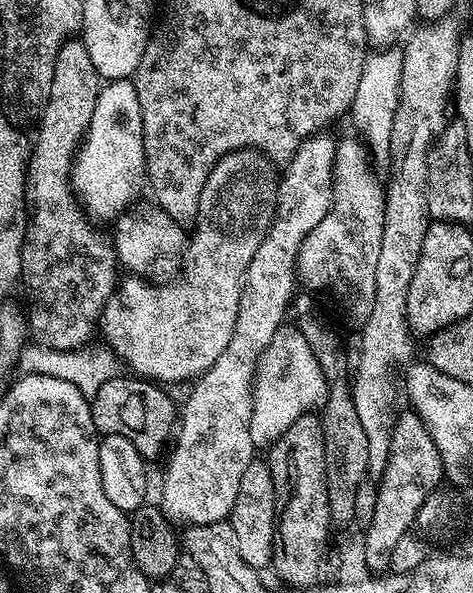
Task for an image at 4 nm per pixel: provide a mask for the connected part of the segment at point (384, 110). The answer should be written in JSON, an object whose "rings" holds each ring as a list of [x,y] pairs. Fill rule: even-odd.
{"rings":[[[395,47],[377,49],[366,54],[355,101],[350,107],[353,121],[363,135],[361,137],[374,164],[390,162],[391,129],[394,127],[394,114],[398,109],[402,83],[402,57],[403,53]]]}

